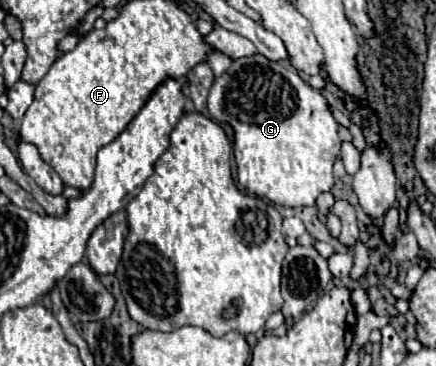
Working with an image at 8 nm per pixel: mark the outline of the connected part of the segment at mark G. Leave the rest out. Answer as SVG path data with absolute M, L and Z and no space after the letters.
M261 53L237 59L233 61L233 69L215 79L207 105L215 121L229 123L235 129L233 153L237 163L237 179L249 193L285 207L311 207L321 193L331 191L335 185L333 163L341 155L343 143L339 137L339 123L333 117L325 95L309 87L295 69L269 61L267 57L261 57Z

